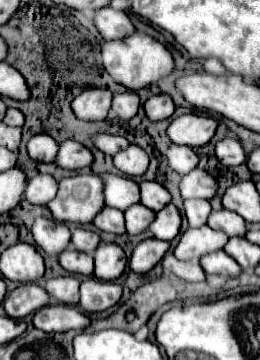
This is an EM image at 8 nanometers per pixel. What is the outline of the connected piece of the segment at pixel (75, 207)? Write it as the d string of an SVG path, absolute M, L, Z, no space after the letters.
M91 173L61 179L57 195L47 203L53 217L65 223L91 223L103 205L101 179Z

